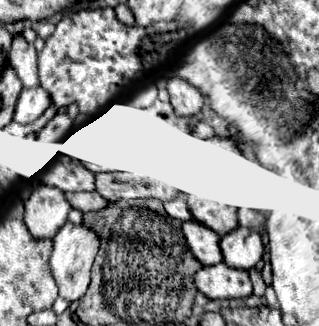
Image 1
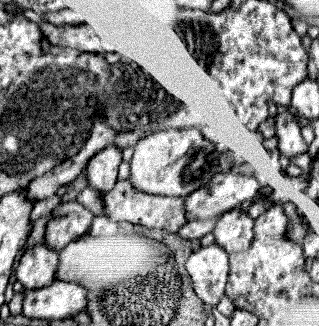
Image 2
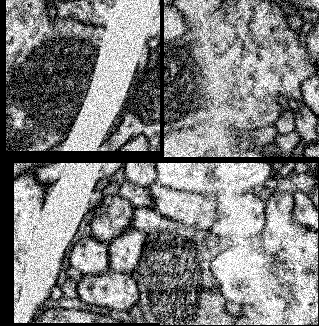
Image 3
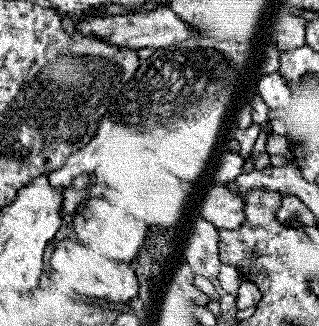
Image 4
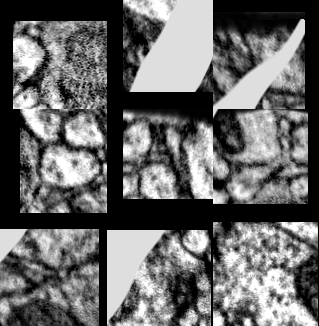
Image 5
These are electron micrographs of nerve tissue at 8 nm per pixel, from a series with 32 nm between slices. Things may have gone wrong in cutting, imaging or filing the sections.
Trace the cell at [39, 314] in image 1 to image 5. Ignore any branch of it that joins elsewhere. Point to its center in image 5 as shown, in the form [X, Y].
[188, 320]

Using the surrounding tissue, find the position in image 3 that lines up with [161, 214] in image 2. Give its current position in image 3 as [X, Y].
[193, 209]

